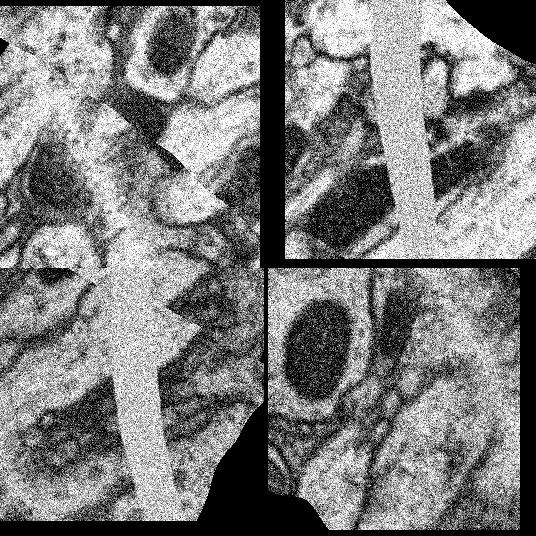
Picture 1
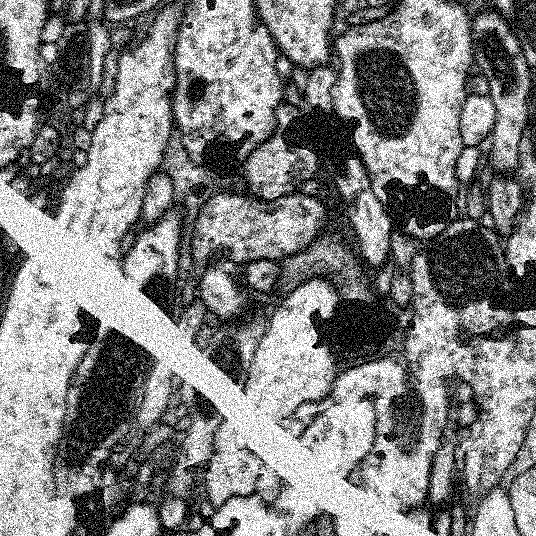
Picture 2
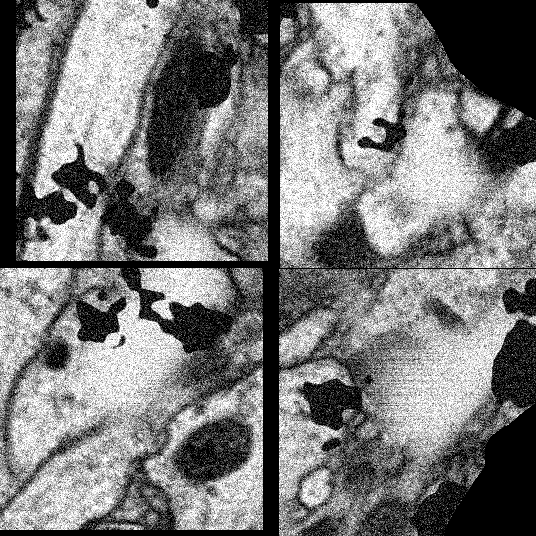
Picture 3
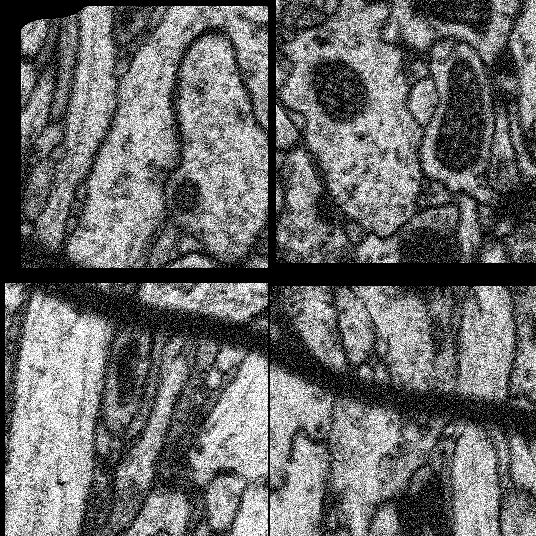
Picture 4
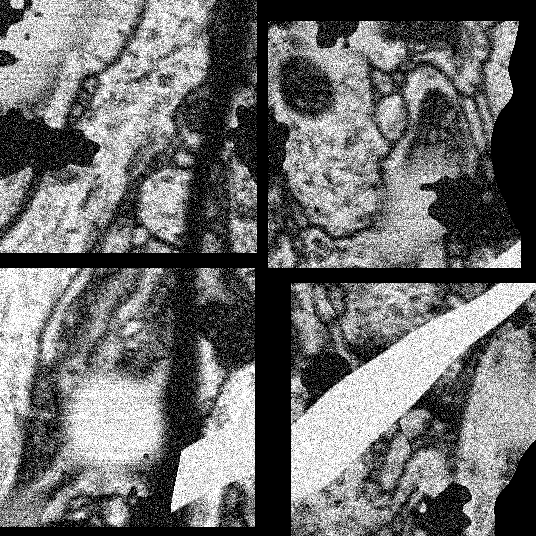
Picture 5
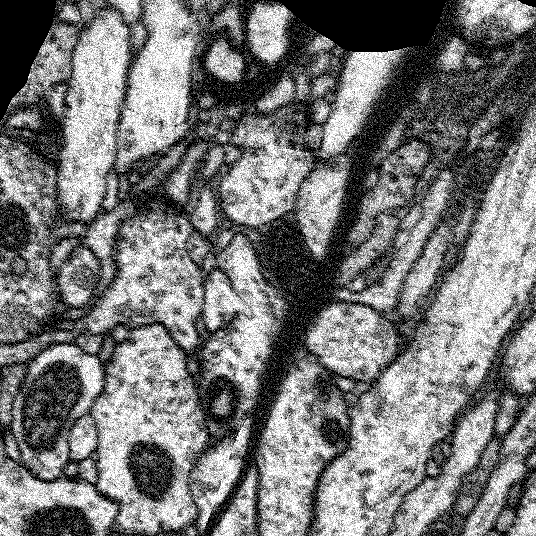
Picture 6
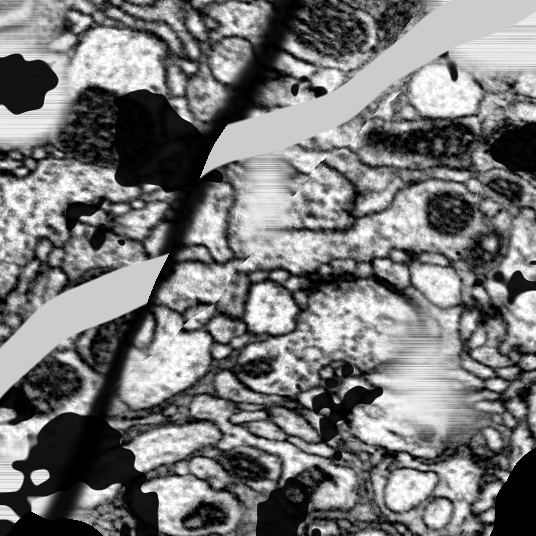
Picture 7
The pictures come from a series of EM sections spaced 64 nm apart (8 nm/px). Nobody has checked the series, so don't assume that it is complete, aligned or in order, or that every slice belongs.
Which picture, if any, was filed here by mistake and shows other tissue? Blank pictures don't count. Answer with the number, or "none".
7

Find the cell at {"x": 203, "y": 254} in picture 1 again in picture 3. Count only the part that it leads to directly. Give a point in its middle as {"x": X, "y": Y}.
{"x": 230, "y": 237}

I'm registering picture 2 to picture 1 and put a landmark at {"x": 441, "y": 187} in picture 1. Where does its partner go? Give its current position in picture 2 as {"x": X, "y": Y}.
{"x": 80, "y": 423}

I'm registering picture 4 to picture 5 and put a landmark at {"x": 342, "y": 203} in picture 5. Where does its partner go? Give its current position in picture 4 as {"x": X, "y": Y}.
{"x": 387, "y": 201}

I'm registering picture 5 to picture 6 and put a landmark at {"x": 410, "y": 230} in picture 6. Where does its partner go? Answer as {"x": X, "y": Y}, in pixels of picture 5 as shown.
{"x": 120, "y": 320}

